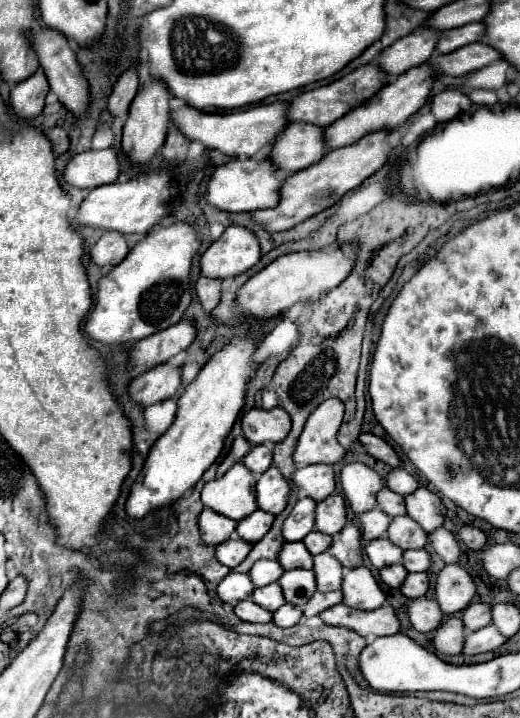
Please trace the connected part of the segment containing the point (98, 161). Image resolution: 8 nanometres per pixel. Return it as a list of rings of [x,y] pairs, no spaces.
[[[114,148],[86,150],[76,154],[64,168],[64,180],[76,188],[98,188],[116,182],[120,164]]]

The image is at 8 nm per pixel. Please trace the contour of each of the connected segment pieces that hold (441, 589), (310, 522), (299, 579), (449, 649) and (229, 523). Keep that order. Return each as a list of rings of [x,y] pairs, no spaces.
[[[448,564],[436,578],[436,600],[444,614],[458,614],[462,612],[472,596],[476,594],[476,586],[470,574],[460,568],[458,564]]]
[[[300,498],[282,526],[282,536],[286,542],[302,540],[308,532],[314,530],[314,508],[316,502],[310,498]]]
[[[302,568],[286,570],[278,578],[278,584],[284,592],[284,600],[298,606],[298,608],[304,608],[306,600],[310,600],[312,592],[316,590],[314,572],[312,570],[302,570]]]
[[[452,616],[436,628],[432,644],[438,654],[460,654],[464,638],[466,638],[466,632],[462,628],[462,620]]]
[[[204,508],[202,514],[198,516],[198,528],[204,544],[218,546],[232,536],[232,532],[236,530],[236,522],[210,508]]]

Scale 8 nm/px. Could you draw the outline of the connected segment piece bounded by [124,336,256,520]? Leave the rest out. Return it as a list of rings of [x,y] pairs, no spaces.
[[[234,338],[208,360],[208,364],[180,396],[172,426],[150,448],[144,468],[130,488],[124,508],[130,518],[142,520],[160,508],[172,506],[184,496],[186,490],[196,486],[202,474],[220,456],[224,438],[230,434],[232,424],[244,406],[244,390],[250,378],[246,376],[246,364],[250,364],[250,352],[254,352],[254,344],[254,338]]]

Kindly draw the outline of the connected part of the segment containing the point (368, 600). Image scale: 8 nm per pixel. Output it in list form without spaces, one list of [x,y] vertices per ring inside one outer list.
[[[358,566],[344,572],[342,594],[342,604],[356,610],[374,610],[376,606],[382,606],[386,600],[384,592],[380,590],[378,582],[366,566]]]

